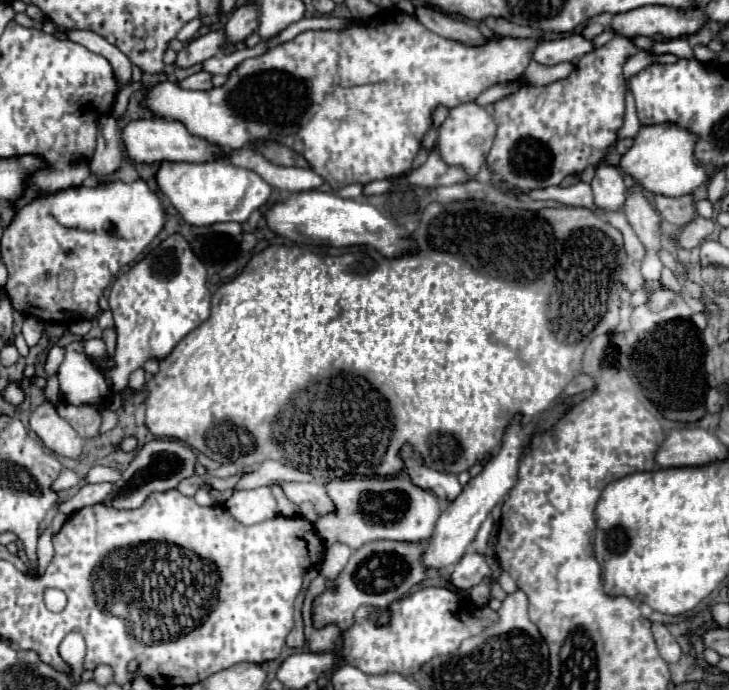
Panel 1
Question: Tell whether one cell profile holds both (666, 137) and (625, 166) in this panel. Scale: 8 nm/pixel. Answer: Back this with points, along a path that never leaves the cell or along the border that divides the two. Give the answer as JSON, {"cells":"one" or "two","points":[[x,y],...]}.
{"cells":"one","points":[[666,139],[651,163]]}

